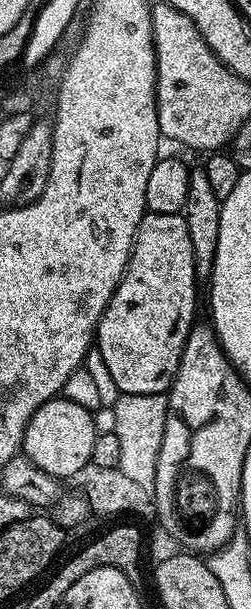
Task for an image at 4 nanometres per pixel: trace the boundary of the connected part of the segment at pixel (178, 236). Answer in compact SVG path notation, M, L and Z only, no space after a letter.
M144 213L135 232L127 269L101 315L97 330L97 348L122 394L153 395L170 390L179 370L187 337L197 321L195 281L195 256L187 218L182 213Z

